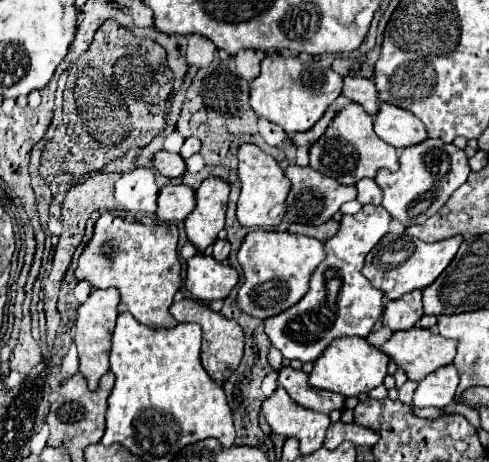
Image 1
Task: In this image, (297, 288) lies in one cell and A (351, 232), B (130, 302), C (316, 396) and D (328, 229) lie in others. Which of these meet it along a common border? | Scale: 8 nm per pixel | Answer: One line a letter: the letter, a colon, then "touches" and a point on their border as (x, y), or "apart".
A: touches (307, 290)
B: apart
C: apart
D: touches (307, 235)

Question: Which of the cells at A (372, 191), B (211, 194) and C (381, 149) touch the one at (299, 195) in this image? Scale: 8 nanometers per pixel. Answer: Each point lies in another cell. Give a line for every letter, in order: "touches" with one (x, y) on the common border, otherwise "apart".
A: touches (357, 192)
B: apart
C: touches (330, 176)

